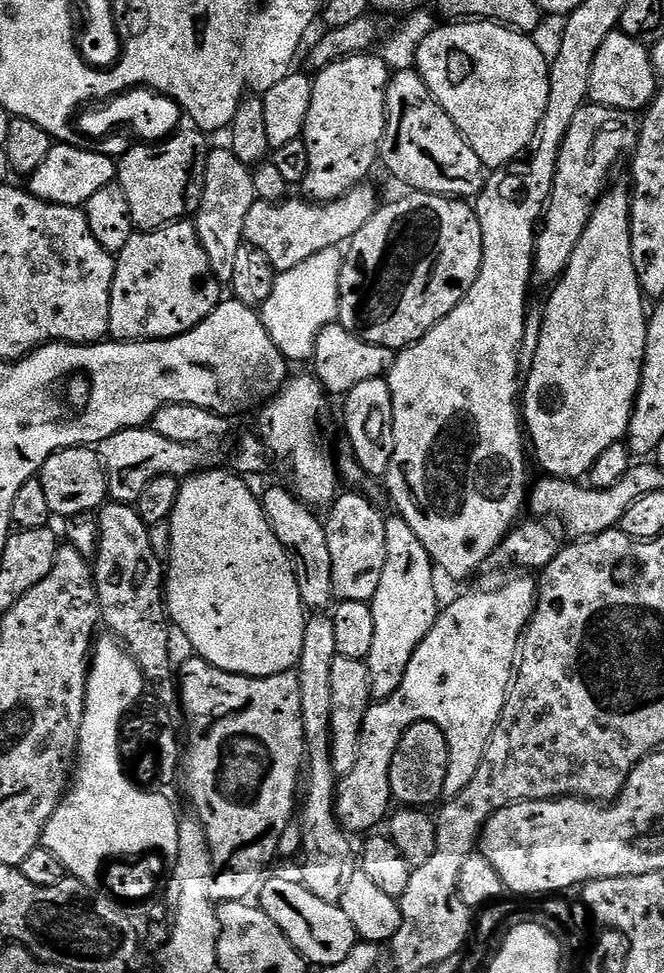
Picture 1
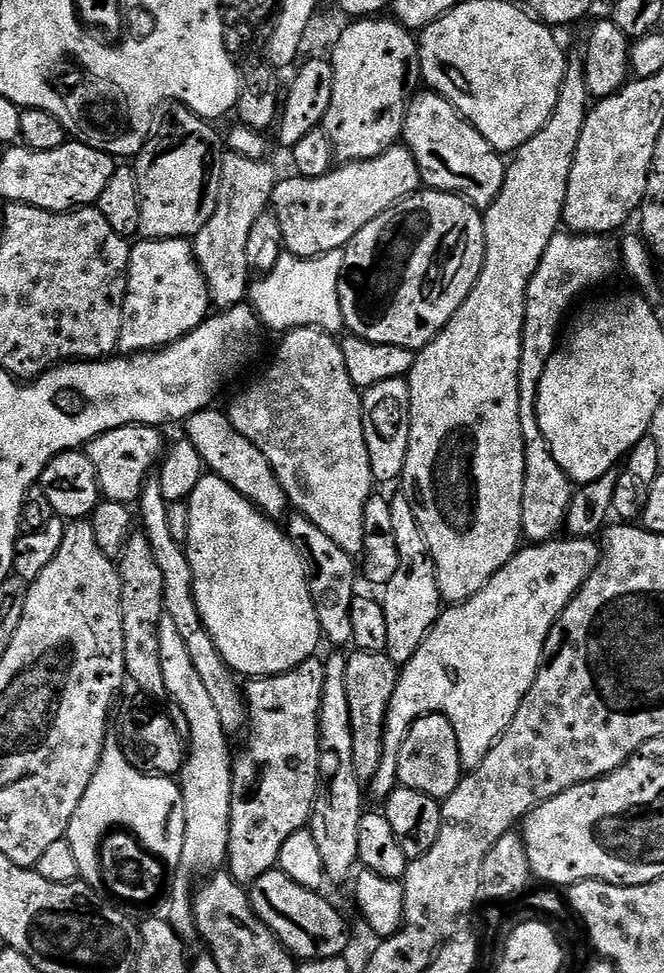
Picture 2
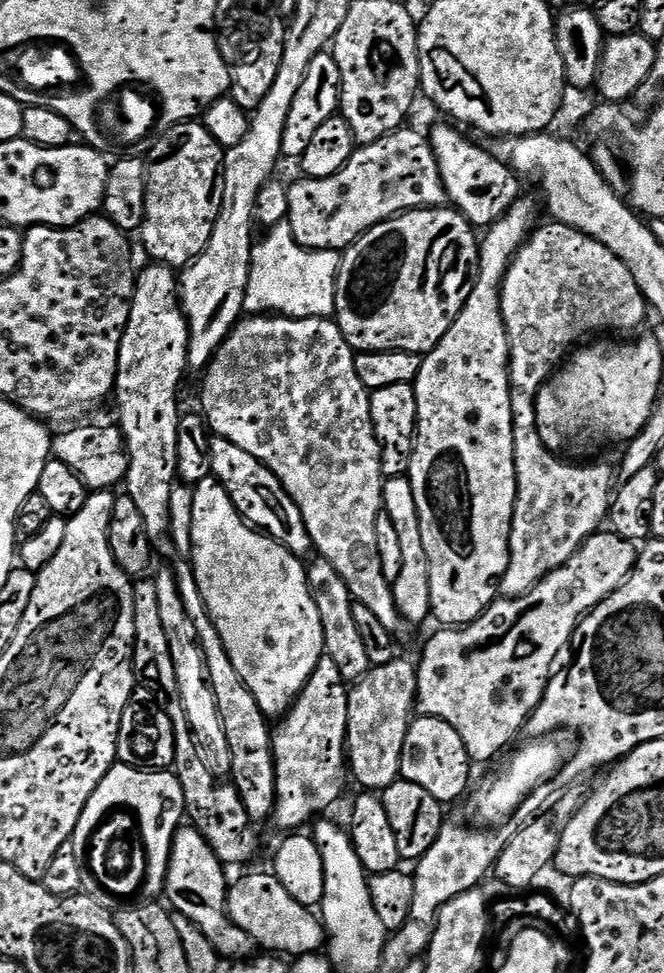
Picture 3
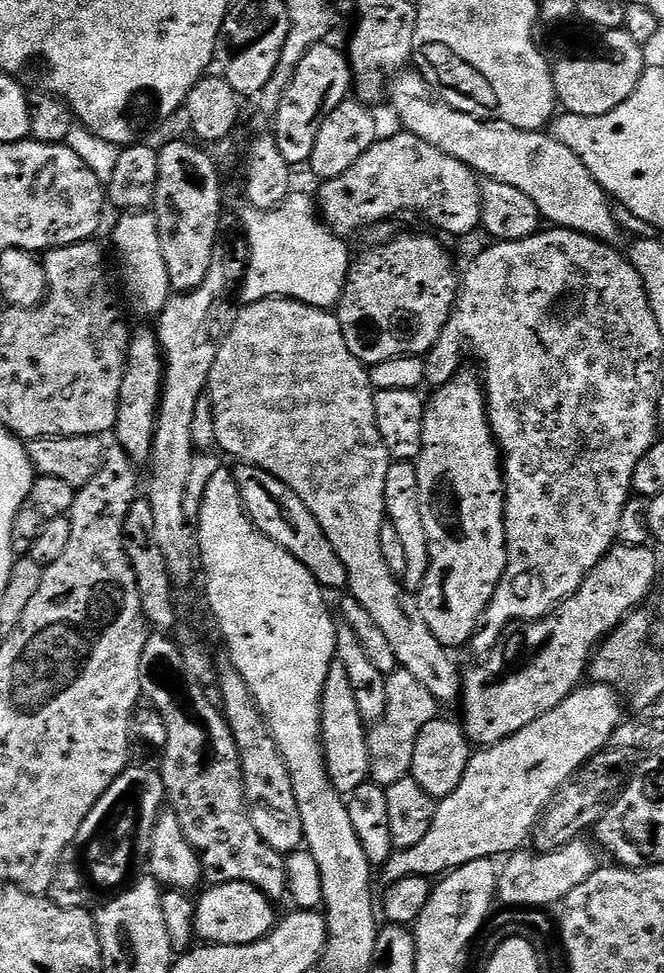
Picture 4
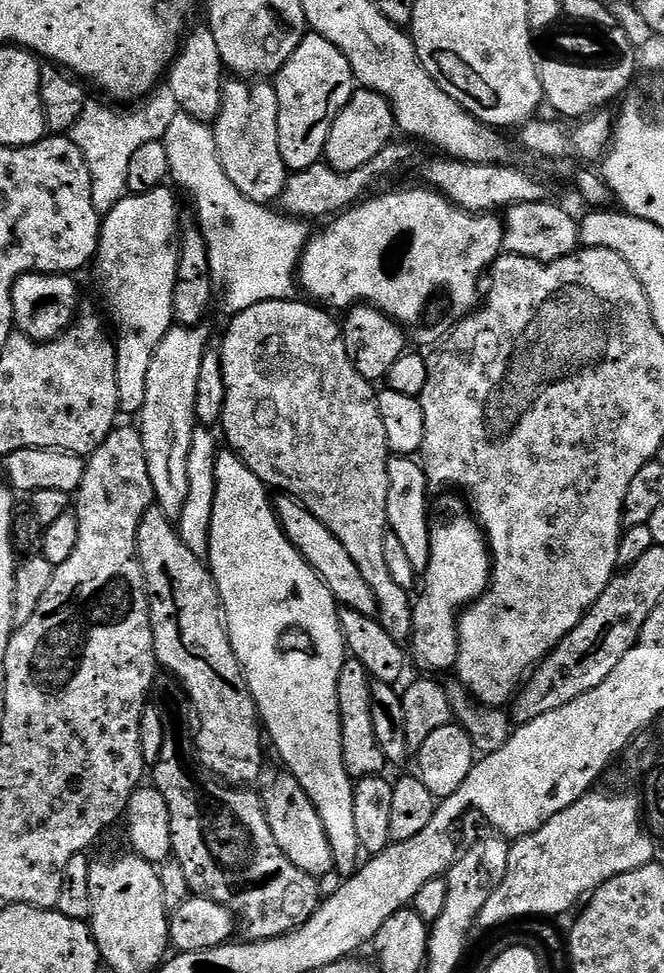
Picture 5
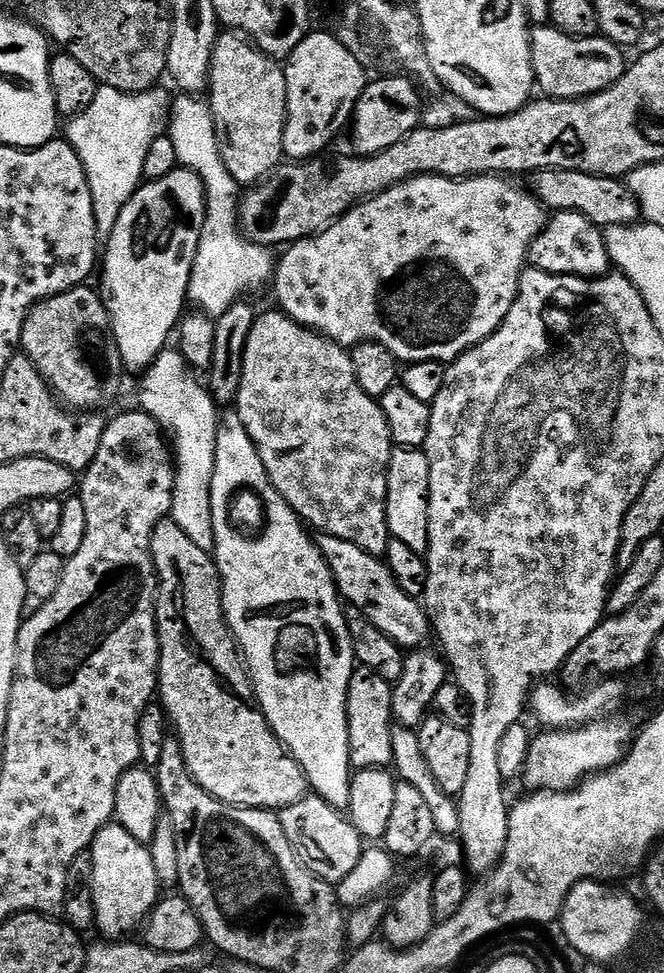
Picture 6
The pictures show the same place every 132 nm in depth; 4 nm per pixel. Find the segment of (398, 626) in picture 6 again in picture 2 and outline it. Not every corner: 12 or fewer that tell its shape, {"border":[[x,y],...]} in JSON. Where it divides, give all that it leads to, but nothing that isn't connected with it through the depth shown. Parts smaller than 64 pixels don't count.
{"border":[[215,407],[186,421],[204,467],[277,522],[290,512],[270,462]]}

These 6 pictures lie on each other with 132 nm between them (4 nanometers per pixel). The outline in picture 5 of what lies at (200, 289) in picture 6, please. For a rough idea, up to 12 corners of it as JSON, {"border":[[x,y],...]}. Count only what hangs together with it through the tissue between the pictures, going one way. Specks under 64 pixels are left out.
{"border":[[211,123],[163,141],[229,313],[289,299],[309,225],[230,182]]}

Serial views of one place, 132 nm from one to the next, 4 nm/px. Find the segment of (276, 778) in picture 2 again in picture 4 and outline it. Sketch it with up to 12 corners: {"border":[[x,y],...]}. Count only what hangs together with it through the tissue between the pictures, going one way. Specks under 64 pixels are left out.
{"border":[[346,669],[324,687],[324,761],[347,798],[369,783],[368,732]]}

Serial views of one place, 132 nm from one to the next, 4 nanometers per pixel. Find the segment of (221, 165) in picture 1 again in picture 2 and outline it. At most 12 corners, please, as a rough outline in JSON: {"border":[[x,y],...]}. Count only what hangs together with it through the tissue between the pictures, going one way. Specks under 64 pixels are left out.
{"border":[[223,157],[216,209],[194,238],[217,309],[249,295],[246,242],[271,205],[267,159]]}

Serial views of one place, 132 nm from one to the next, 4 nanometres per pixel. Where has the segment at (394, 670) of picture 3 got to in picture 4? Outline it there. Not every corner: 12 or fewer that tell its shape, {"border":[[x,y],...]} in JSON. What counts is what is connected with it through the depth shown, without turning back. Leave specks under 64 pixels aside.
{"border":[[408,671],[388,676],[386,714],[368,732],[369,779],[411,773],[439,703]]}

